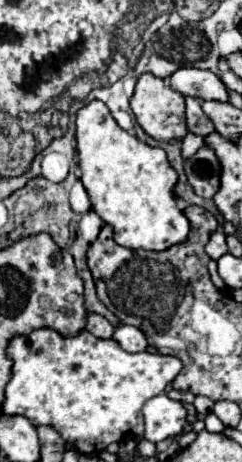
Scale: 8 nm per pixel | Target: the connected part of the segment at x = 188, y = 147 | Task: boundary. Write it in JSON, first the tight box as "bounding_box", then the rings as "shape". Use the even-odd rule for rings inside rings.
{"bounding_box":[182,133,206,159],"shape":[[[188,133],[184,139],[182,139],[182,157],[188,159],[192,157],[200,147],[206,145],[206,137],[202,135],[196,135],[196,133]]]}

